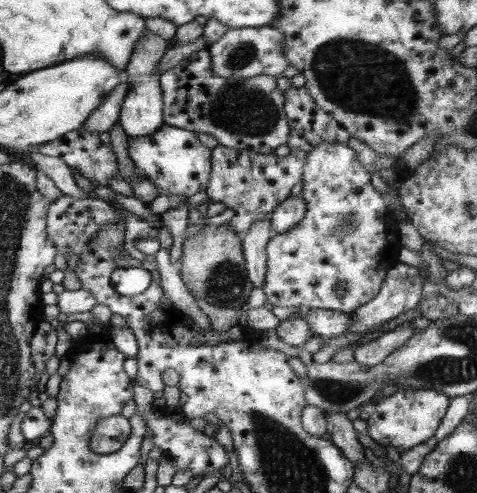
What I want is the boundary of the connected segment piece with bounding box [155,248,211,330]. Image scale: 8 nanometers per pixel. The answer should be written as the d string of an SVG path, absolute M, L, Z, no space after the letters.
M165 248L158 250L155 254L155 261L158 263L160 285L162 285L164 294L170 299L172 305L191 318L196 325L209 330L211 327L210 319L199 307L198 302L181 278L180 267L172 264L170 250Z

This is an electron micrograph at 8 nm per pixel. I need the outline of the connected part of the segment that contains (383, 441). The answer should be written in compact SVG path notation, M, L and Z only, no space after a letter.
M400 388L385 401L375 404L375 412L367 419L368 435L380 446L391 445L401 453L406 452L435 435L449 399L439 390Z

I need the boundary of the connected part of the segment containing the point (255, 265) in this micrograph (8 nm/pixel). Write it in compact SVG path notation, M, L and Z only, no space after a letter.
M256 222L245 233L240 234L243 255L246 263L246 276L256 288L264 284L267 273L267 244L277 232L271 223Z

